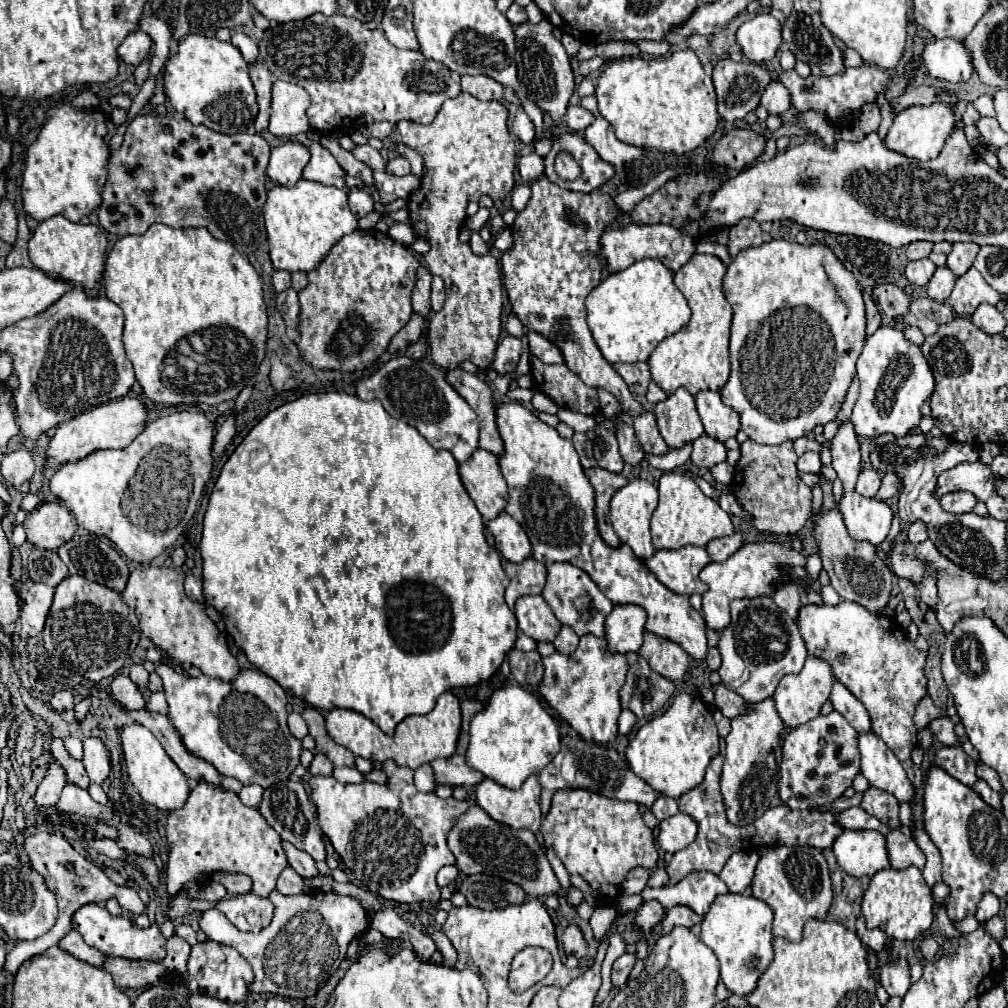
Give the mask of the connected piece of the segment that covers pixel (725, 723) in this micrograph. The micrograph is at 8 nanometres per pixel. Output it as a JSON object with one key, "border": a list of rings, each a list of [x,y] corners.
{"border":[[[715,710],[713,716],[715,716],[715,724],[717,724],[717,730],[719,730],[719,736],[721,736],[721,738],[727,738],[727,734],[729,734],[729,730],[731,730],[731,720],[725,718],[719,710]]]}

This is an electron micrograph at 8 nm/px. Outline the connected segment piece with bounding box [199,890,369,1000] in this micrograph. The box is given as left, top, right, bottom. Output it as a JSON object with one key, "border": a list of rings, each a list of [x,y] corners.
{"border":[[[273,890],[269,900],[275,904],[273,922],[257,934],[239,932],[219,910],[207,910],[201,916],[201,922],[199,922],[201,930],[211,940],[233,946],[253,966],[255,982],[251,986],[251,992],[257,992],[257,994],[269,992],[269,994],[277,994],[277,996],[285,996],[285,998],[299,998],[299,1000],[315,996],[327,984],[327,980],[337,972],[339,964],[345,960],[349,942],[369,928],[367,912],[359,900],[355,900],[351,896],[341,896],[337,892],[313,892],[313,894],[299,894],[299,896],[283,896],[277,890]]]}

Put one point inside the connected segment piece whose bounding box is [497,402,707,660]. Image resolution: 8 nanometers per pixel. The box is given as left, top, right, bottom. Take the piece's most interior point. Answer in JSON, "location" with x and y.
{"location":[550,495]}

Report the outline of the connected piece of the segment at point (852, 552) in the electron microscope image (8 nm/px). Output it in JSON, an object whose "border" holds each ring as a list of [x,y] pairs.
{"border":[[[839,508],[819,514],[815,518],[811,536],[823,560],[823,568],[827,570],[831,578],[831,586],[839,592],[839,596],[843,600],[853,600],[865,606],[869,612],[881,612],[881,608],[889,602],[893,572],[889,570],[887,562],[883,562],[877,556],[875,546],[869,542],[855,542],[853,538],[849,538],[849,532],[847,532],[847,526],[843,522],[843,514],[839,512]]]}

